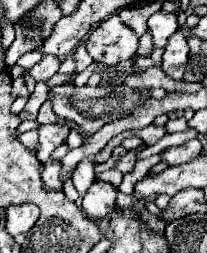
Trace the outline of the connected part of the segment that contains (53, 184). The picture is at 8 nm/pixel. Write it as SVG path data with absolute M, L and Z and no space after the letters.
M48 160L44 164L44 170L42 170L42 180L44 180L44 188L46 190L62 190L62 164L58 160Z

